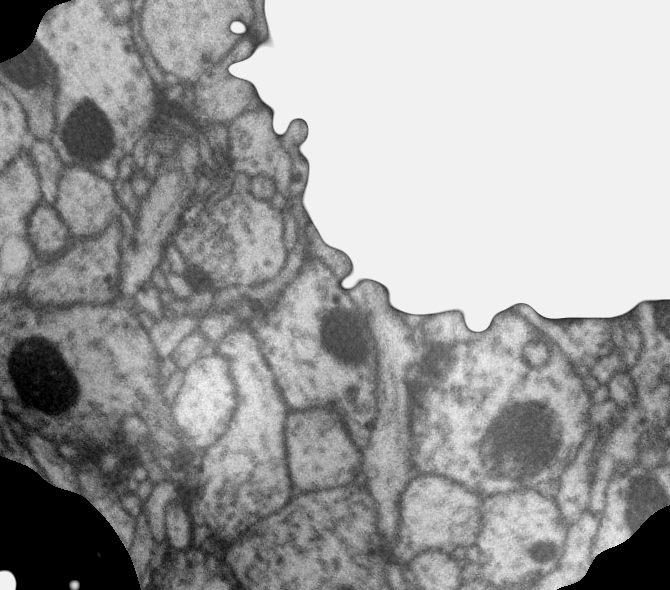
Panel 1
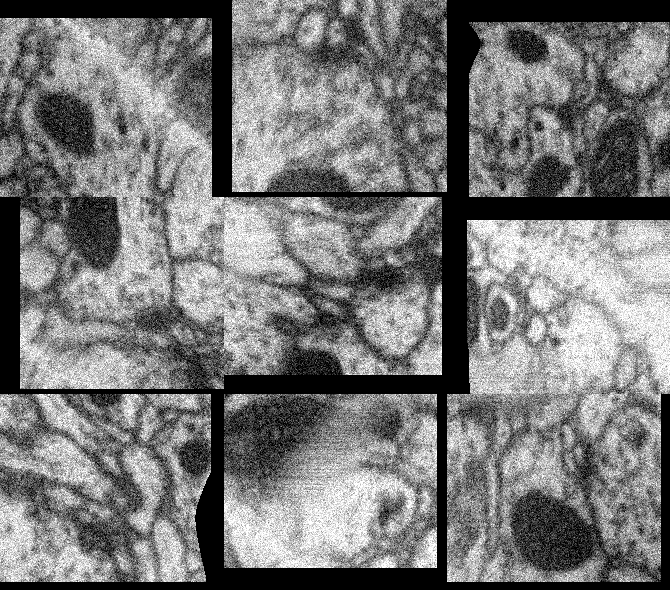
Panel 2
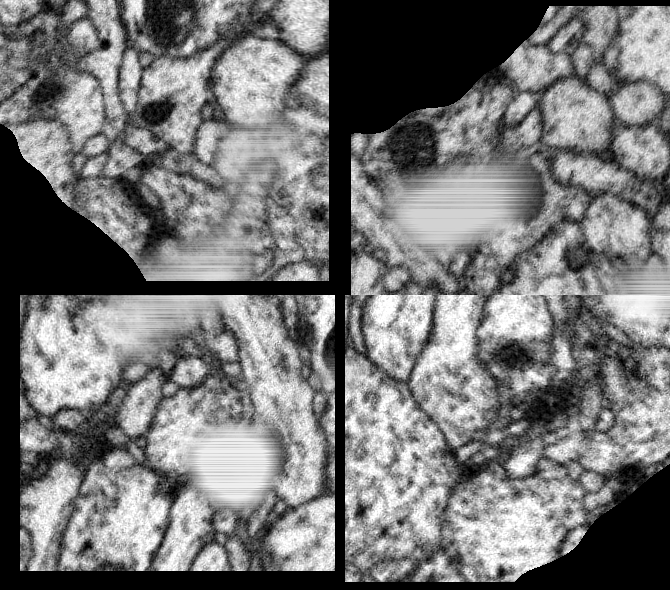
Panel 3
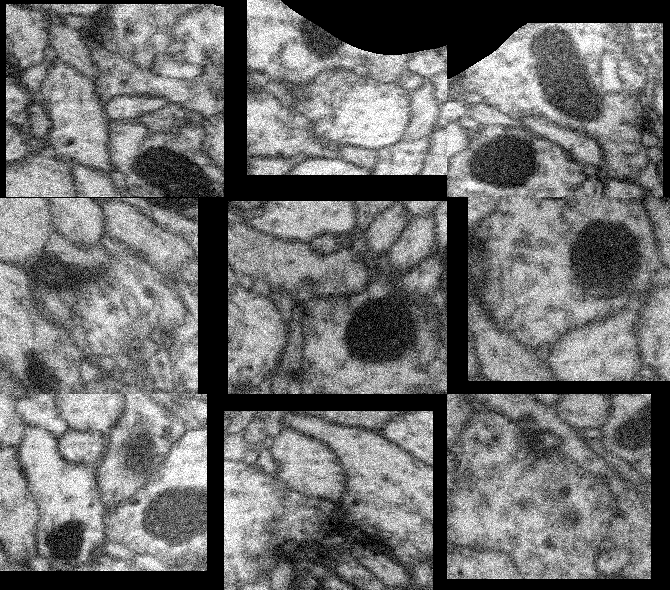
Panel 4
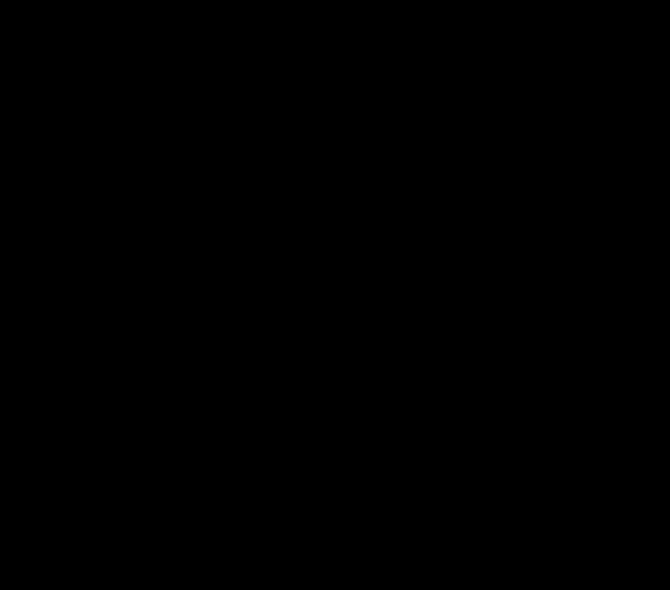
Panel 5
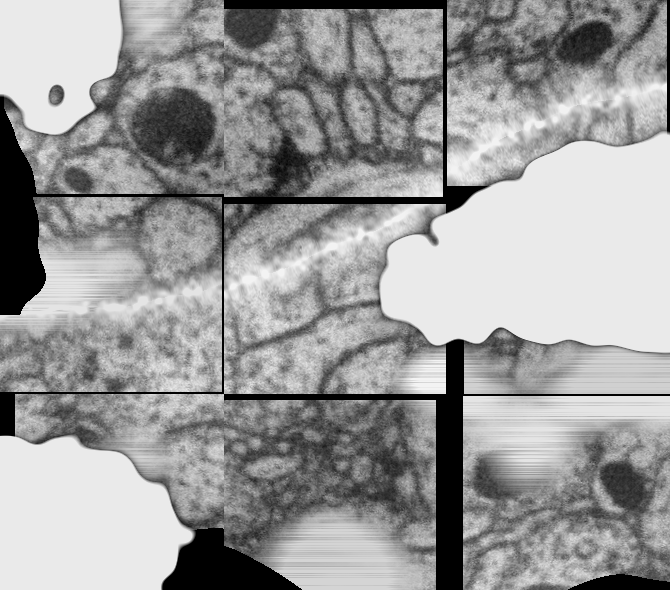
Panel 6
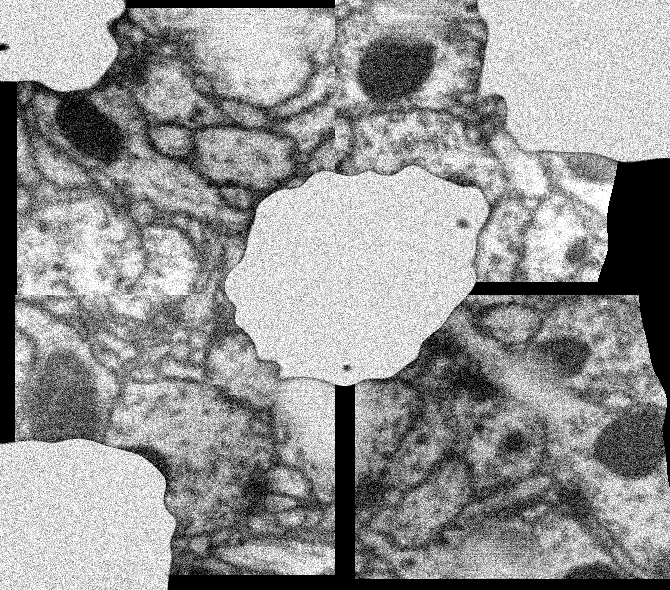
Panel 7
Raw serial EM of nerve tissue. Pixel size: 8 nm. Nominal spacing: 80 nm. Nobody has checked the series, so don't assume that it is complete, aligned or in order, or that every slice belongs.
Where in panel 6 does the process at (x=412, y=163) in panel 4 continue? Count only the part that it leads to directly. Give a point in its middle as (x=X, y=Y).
(x=393, y=132)

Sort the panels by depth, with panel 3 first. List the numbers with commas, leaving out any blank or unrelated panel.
3, 6, 1, 4, 7, 2

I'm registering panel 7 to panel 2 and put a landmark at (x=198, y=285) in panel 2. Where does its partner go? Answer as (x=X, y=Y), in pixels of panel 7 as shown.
(x=258, y=368)

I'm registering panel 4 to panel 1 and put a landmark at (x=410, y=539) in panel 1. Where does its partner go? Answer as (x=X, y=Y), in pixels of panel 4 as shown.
(x=544, y=404)

